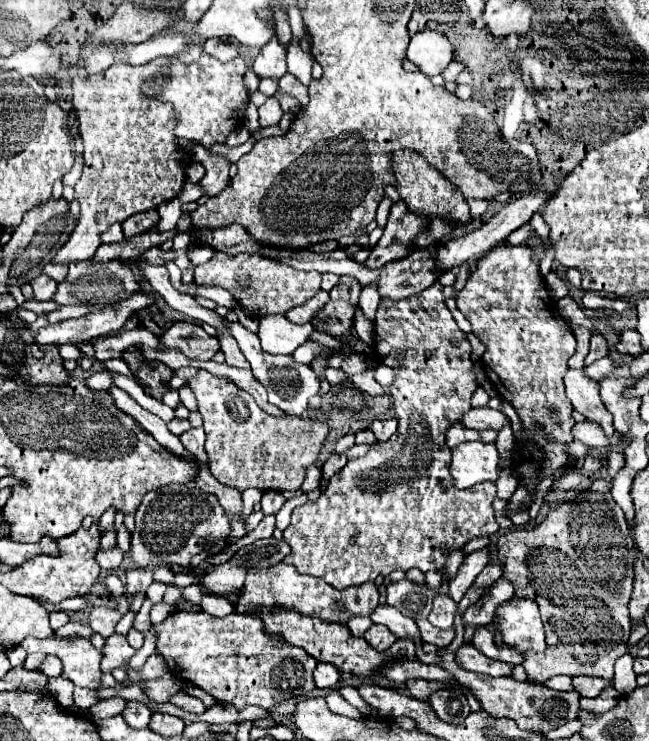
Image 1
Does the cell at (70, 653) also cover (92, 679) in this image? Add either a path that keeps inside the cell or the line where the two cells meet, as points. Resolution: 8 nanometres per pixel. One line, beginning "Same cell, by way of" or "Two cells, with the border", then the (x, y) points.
Same cell, by way of (85, 662)

